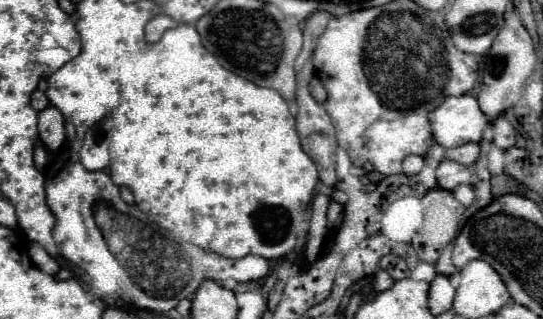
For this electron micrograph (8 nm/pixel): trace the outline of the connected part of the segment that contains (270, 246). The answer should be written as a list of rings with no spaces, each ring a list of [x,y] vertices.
[[[177,25],[169,31],[165,31],[161,41],[149,43],[145,39],[145,43],[147,45],[143,45],[137,55],[129,57],[123,65],[119,65],[119,69],[115,69],[117,83],[119,83],[119,105],[117,105],[117,109],[111,109],[113,111],[111,115],[103,117],[103,120],[111,118],[113,121],[111,143],[109,143],[109,151],[111,151],[109,171],[111,171],[115,185],[129,187],[135,197],[135,205],[151,221],[155,221],[163,229],[171,231],[181,241],[193,243],[205,251],[211,251],[211,253],[217,253],[221,257],[229,257],[229,259],[241,259],[245,255],[261,255],[265,259],[275,259],[275,257],[287,255],[295,247],[297,235],[303,232],[306,238],[308,234],[312,214],[309,209],[314,197],[315,185],[317,185],[317,167],[315,167],[313,159],[301,149],[301,143],[297,145],[295,117],[291,115],[287,101],[275,89],[259,87],[253,81],[247,81],[245,77],[239,77],[239,75],[231,73],[229,69],[223,69],[219,65],[219,61],[203,47],[195,25]]]

